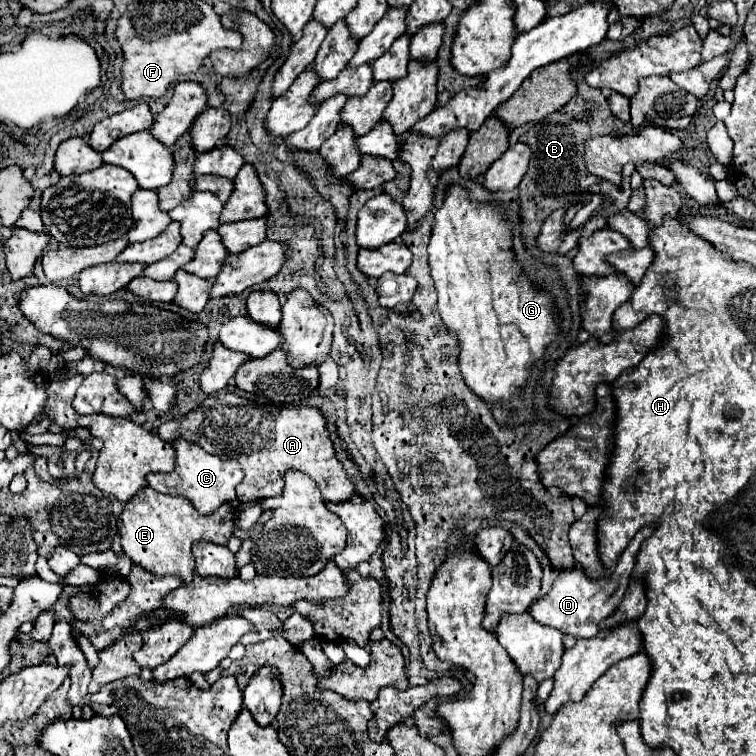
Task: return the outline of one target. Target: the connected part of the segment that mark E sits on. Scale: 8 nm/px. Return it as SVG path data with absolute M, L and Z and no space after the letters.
M147 486L139 492L139 496L123 506L117 526L123 552L135 564L153 576L177 576L185 584L191 584L195 574L195 556L191 552L193 544L227 544L233 536L233 516L235 512L231 504L223 504L217 512L213 512L213 516L201 516L183 496L167 496Z

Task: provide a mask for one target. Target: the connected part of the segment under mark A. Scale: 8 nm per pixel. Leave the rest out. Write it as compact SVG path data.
M211 394L199 408L187 414L185 420L171 420L159 426L157 436L165 442L173 442L177 438L183 438L187 442L193 442L207 450L209 454L217 454L221 458L237 460L245 472L243 482L237 486L237 500L251 500L251 498L271 498L283 494L283 474L287 470L299 470L313 478L325 500L329 502L341 502L355 496L355 480L347 476L345 466L337 460L335 446L327 432L327 420L319 408L273 408L273 406L257 406L255 402L249 402L247 398L241 398L237 394Z

